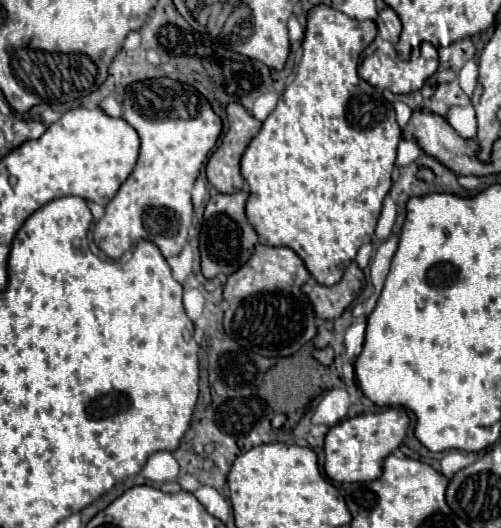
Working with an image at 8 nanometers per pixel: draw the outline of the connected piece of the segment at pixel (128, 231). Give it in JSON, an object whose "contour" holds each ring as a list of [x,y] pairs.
{"contour":[[[168,77],[138,81],[126,87],[124,93],[124,113],[122,119],[132,125],[140,137],[139,157],[132,175],[120,185],[114,199],[106,205],[104,217],[94,227],[94,243],[104,251],[110,259],[120,259],[138,239],[148,239],[158,245],[160,253],[168,259],[168,255],[178,255],[188,239],[188,229],[192,227],[192,187],[206,161],[210,149],[216,145],[222,121],[212,111],[210,103],[202,93],[198,93],[192,85],[172,81]]]}

